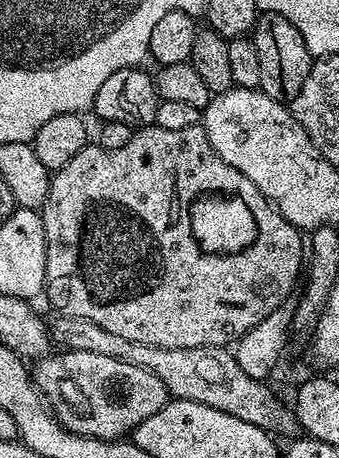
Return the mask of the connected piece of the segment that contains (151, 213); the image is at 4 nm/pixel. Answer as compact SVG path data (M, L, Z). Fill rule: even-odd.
M153 124L139 128L124 143L124 147L105 149L97 143L87 143L77 151L64 167L53 170L48 199L41 207L42 222L46 235L46 288L45 300L50 300L59 314L67 317L88 319L88 323L100 323L104 331L112 331L132 343L148 343L152 347L219 347L237 343L244 334L252 331L276 307L291 300L294 284L299 284L298 272L304 269L304 237L300 230L266 198L236 167L232 167L216 153L201 124L184 127L184 131L164 131L164 127Z

